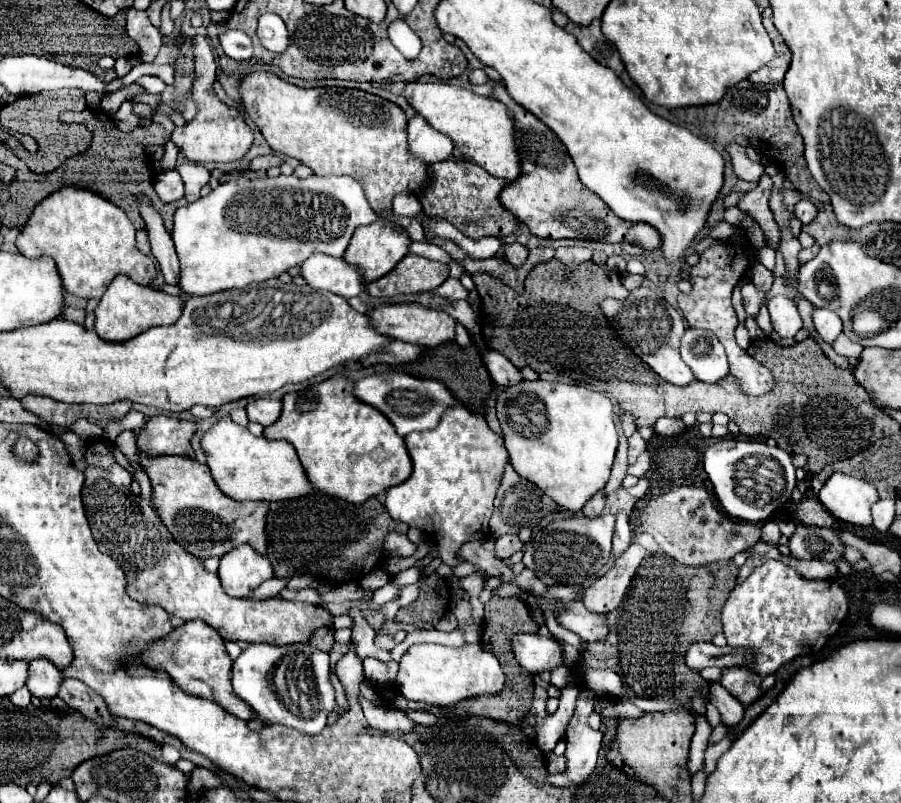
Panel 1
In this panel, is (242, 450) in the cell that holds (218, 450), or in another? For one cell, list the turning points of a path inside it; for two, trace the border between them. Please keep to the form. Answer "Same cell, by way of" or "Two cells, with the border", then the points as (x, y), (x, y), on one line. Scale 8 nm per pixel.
Same cell, by way of (230, 447)

